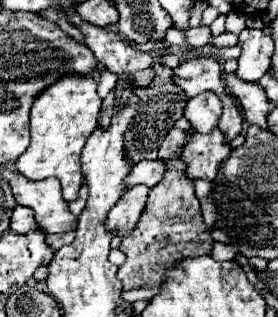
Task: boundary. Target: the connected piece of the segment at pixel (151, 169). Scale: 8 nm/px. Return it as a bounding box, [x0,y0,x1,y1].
[125,159,165,187]

